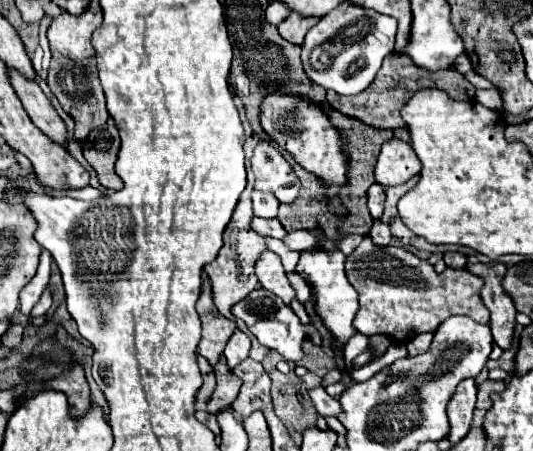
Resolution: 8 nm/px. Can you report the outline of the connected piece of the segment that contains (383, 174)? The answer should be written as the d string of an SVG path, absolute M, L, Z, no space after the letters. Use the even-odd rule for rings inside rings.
M391 138L381 146L379 162L375 166L375 180L383 186L403 184L421 172L421 160L409 142Z

